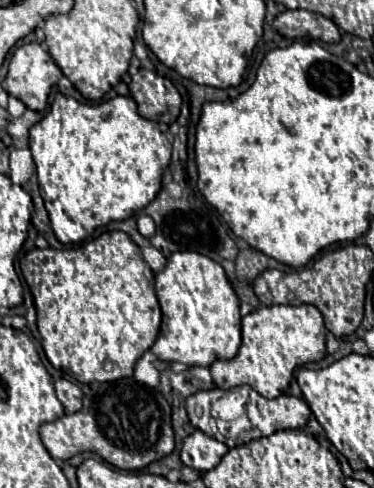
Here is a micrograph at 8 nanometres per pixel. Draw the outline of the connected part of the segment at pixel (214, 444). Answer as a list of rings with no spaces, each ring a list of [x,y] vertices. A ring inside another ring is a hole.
[[[196,430],[184,440],[180,458],[186,466],[206,472],[206,470],[212,470],[226,452],[228,452],[228,446],[224,442],[218,442],[214,436],[202,430]]]

